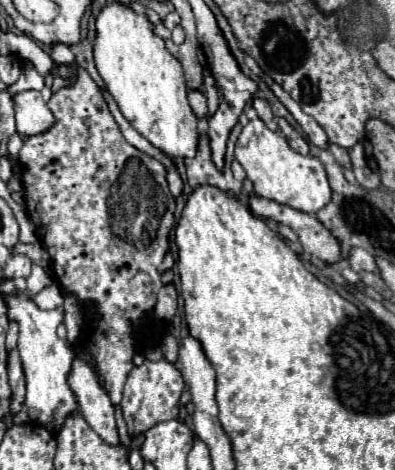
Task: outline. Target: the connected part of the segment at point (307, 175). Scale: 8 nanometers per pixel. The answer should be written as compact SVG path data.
M259 118L251 120L243 128L235 144L235 158L243 166L247 178L253 182L255 194L261 198L287 204L307 214L319 212L331 200L331 188L327 182L325 166L315 156L301 156L291 150L285 138L277 132L271 132Z

